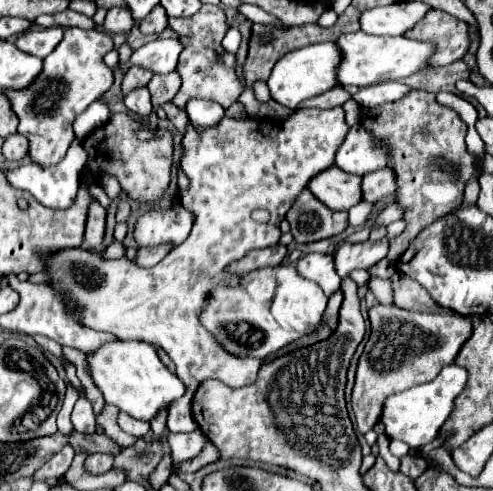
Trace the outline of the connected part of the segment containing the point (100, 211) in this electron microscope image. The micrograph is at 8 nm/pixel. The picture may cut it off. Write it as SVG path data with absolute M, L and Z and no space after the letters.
M94 200L88 208L88 220L86 220L86 240L82 242L82 248L100 248L104 238L104 222L106 222L106 210L98 200Z

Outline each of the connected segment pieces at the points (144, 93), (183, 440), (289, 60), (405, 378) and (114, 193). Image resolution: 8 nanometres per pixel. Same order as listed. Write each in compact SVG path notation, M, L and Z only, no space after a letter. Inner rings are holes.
M138 88L134 92L128 94L128 98L124 98L124 104L138 116L146 118L152 112L152 104L150 104L150 92L148 88Z
M194 430L188 434L168 434L168 444L170 444L174 464L192 460L196 454L200 454L206 442L208 438L200 430Z
M322 42L322 44L312 44L304 46L300 50L294 50L280 58L276 62L270 78L268 78L268 88L272 100L286 108L296 108L300 102L314 98L318 94L324 94L338 86L336 82L336 66L340 66L340 50L336 50L334 42Z
M376 304L370 308L372 334L358 362L356 384L352 390L352 410L357 430L365 434L380 420L384 398L430 382L438 372L456 360L460 346L472 334L472 318L456 312L418 312L394 304Z
M102 174L101 183L103 184L104 191L111 198L117 198L121 193L121 187L115 176Z

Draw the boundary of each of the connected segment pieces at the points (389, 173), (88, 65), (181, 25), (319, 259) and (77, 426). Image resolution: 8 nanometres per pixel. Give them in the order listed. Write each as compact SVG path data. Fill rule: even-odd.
M382 168L376 172L370 172L362 180L364 200L378 202L390 194L396 192L396 174L392 168Z
M66 28L62 42L44 60L44 70L34 80L34 84L26 90L6 90L10 94L14 112L20 118L20 134L28 138L30 158L36 164L54 166L64 158L70 142L76 136L72 130L74 118L112 86L112 70L102 62L102 56L112 48L112 38L106 32L96 28ZM48 88L52 88L58 96L48 96Z
M202 6L192 18L168 18L168 26L178 34L180 44L184 46L180 52L180 60L176 66L176 72L182 78L182 86L178 94L174 96L174 104L184 108L188 98L210 98L224 108L232 106L238 96L244 90L244 84L240 82L236 74L236 56L224 52L222 38L228 32L228 22L220 6Z
M308 254L298 260L296 268L304 274L304 278L318 282L326 296L336 294L342 286L342 280L334 268L334 258L328 254Z
M80 396L72 410L72 426L76 432L92 434L96 430L96 416L92 410L92 404L86 396Z

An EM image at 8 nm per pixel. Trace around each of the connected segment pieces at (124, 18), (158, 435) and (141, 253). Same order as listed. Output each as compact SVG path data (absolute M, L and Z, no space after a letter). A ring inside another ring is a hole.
M112 8L106 14L106 22L104 22L104 30L110 34L126 34L130 32L134 26L128 10L124 8Z
M162 412L156 420L152 420L150 426L152 426L152 432L154 432L154 440L162 442L162 434L166 432L166 412Z
M164 246L164 248L156 248L156 250L150 250L150 252L148 252L148 250L138 250L138 254L136 254L136 258L134 258L134 264L136 264L136 266L150 268L152 264L160 262L168 252L170 252L168 246Z

